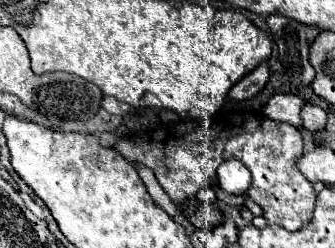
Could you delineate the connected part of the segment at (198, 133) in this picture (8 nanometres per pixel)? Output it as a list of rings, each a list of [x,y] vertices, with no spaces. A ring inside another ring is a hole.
[[[249,112],[225,120],[225,128],[213,128],[213,124],[205,120],[181,120],[175,124],[161,124],[149,132],[117,136],[115,150],[129,162],[151,168],[167,196],[179,208],[189,198],[197,196],[201,188],[209,186],[211,178],[213,186],[219,188],[217,168],[235,158],[251,172],[251,186],[245,196],[263,208],[263,216],[269,224],[297,230],[305,226],[313,214],[317,194],[313,184],[297,168],[297,160],[303,156],[303,138],[289,122],[275,122]]]

